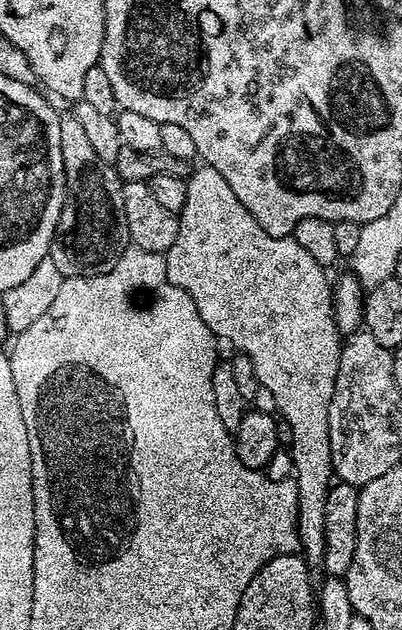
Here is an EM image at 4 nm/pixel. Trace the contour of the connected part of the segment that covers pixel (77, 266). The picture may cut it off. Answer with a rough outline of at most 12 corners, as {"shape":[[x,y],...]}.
{"shape":[[60,114],[64,278],[105,274],[130,244],[115,165]]}

